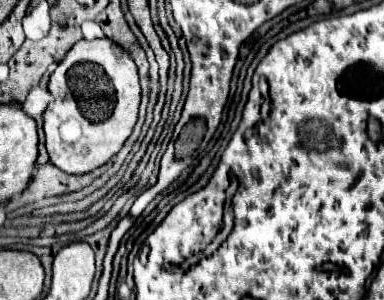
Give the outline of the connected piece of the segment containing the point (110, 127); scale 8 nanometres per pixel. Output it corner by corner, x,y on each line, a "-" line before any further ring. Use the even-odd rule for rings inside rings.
109,38
79,40
49,80
51,102
43,114
45,146
51,162
69,174
87,174
109,162
131,136
141,88
133,58

